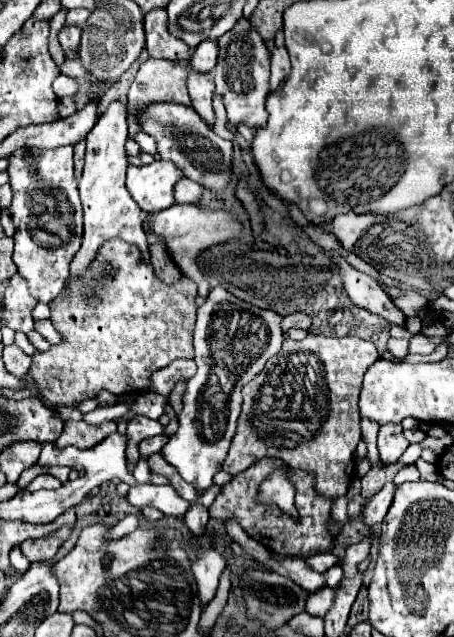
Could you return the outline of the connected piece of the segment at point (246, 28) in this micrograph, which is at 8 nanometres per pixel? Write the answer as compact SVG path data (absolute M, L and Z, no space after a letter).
M241 16L237 24L225 32L219 40L219 58L213 68L213 84L215 84L215 94L223 98L227 118L231 120L233 126L237 124L247 124L249 128L259 128L267 122L267 112L265 112L265 102L269 96L269 66L271 66L271 54L255 30L255 26Z

